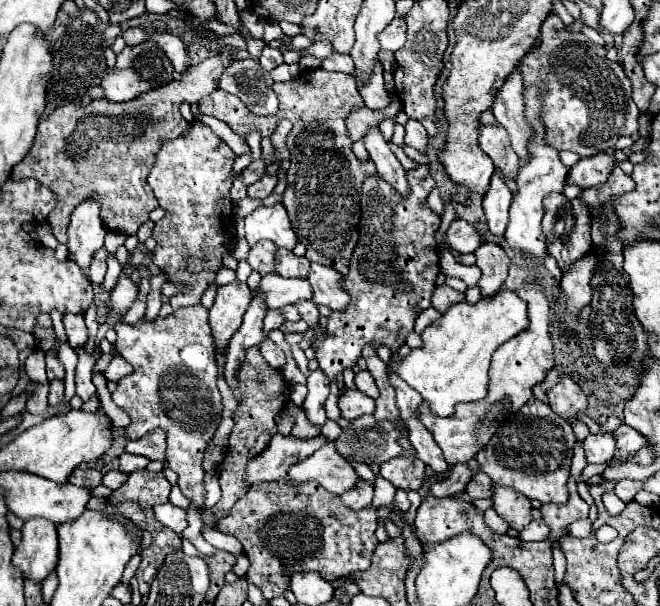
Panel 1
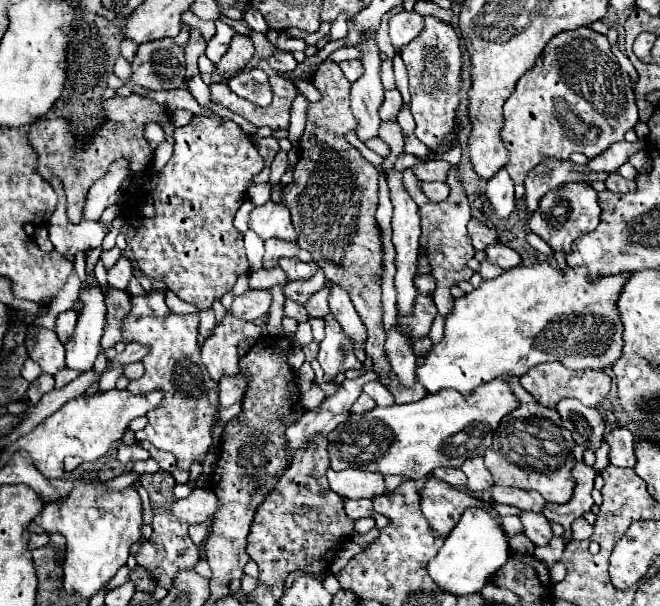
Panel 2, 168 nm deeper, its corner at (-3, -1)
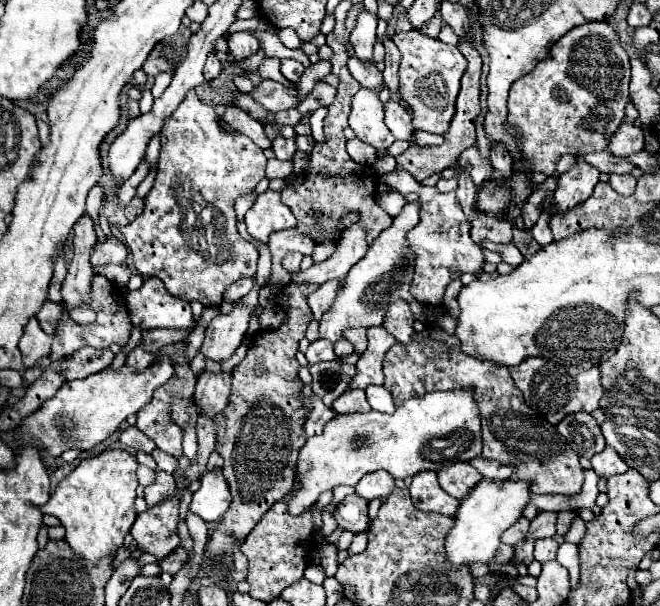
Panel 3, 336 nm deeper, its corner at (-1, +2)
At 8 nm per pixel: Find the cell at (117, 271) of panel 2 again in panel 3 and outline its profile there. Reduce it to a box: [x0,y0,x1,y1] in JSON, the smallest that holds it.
[91,237,127,267]

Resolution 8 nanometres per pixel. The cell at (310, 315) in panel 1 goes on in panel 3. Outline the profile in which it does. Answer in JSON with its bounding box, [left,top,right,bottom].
[309,281,339,321]

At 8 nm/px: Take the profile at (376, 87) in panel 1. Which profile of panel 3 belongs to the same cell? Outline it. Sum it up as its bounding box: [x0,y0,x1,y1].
[385,101,415,143]

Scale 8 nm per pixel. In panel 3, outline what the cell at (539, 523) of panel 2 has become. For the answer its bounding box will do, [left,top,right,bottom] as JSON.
[535,539,559,565]

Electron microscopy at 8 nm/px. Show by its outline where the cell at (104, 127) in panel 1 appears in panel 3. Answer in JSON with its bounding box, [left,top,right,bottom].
[229,31,259,61]

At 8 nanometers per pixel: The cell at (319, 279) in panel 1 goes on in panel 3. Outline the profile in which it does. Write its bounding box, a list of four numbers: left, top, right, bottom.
[343,327,367,355]

